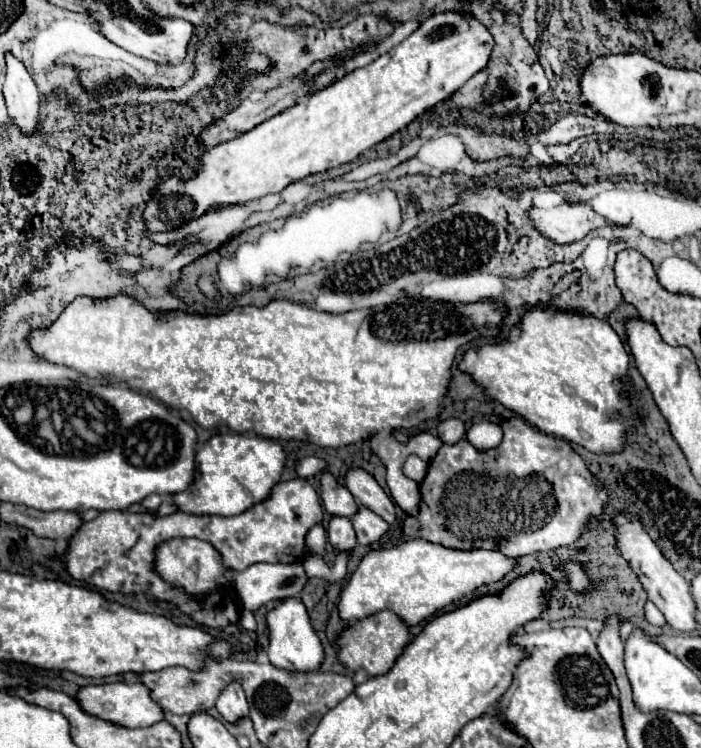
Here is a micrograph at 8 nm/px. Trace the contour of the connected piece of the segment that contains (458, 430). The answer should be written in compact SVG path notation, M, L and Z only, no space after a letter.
M446 419L438 425L438 437L446 445L454 445L464 439L464 423L460 419Z

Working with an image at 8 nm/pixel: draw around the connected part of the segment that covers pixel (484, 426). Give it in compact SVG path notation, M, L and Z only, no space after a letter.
M484 421L484 423L470 427L466 433L466 439L472 441L472 445L476 445L478 449L492 449L502 441L502 435L504 433L502 433L502 427L498 423Z

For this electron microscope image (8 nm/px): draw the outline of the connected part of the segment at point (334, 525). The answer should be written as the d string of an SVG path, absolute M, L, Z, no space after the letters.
M332 517L328 525L328 541L334 547L334 553L352 553L356 543L356 533L350 519L344 517Z

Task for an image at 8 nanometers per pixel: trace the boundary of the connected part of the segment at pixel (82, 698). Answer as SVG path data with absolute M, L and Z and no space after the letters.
M140 681L130 683L130 685L128 683L106 683L106 685L82 687L78 693L78 703L86 713L112 721L116 725L124 725L124 727L150 727L164 719L162 707L150 697L150 689L142 685Z

